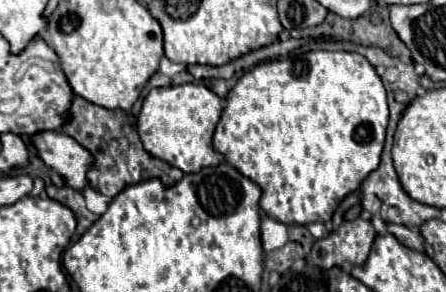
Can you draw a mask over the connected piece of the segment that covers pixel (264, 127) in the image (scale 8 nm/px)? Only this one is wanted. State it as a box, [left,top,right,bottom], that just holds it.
[214,50,388,224]

